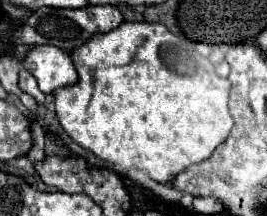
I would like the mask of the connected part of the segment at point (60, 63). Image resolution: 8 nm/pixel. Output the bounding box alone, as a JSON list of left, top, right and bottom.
[23,45,77,95]

